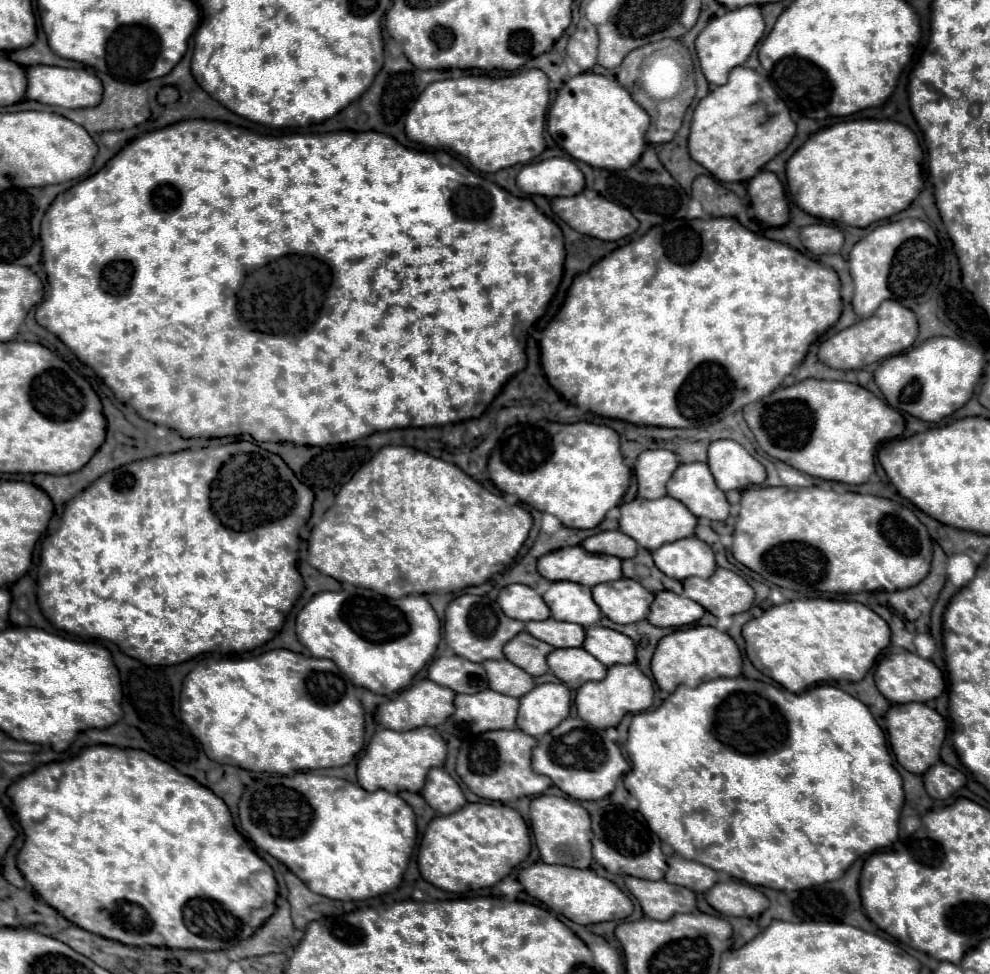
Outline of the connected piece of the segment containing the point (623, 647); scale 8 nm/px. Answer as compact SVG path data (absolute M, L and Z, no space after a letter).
M601 626L587 628L583 648L605 666L635 662L633 640L621 632L611 630L611 628L601 628Z

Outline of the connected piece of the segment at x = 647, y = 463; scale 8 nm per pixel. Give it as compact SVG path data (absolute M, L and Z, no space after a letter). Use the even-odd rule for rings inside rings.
M647 450L639 454L635 464L635 476L639 498L661 498L665 496L665 484L677 468L679 460L669 450Z

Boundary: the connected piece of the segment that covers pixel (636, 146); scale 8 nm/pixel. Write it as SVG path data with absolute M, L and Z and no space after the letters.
M583 72L567 80L549 110L547 130L551 138L575 160L595 168L621 170L637 162L645 148L649 114L633 102L631 94L615 80L595 72Z

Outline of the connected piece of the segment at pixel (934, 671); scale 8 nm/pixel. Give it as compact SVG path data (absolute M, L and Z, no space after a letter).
M891 652L887 656L883 656L875 668L875 684L879 688L879 692L895 704L907 704L907 702L931 702L935 698L941 696L941 692L945 690L945 682L943 682L943 674L941 670L931 662L925 660L913 652Z

